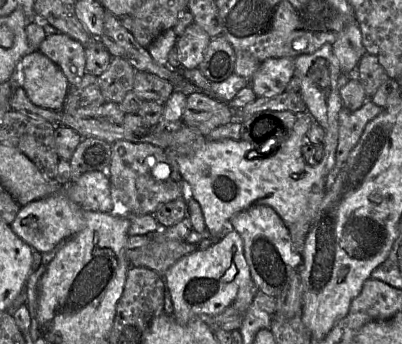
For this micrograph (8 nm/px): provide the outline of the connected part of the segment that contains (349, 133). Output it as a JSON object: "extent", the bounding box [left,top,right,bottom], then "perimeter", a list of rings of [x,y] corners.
{"extent":[326,100,383,190],"perimeter":[[[367,100],[361,108],[351,111],[342,107],[338,113],[338,144],[335,154],[335,166],[326,178],[326,190],[331,187],[350,152],[358,143],[366,125],[383,109],[371,100]]]}

